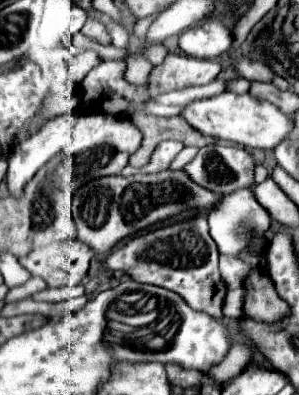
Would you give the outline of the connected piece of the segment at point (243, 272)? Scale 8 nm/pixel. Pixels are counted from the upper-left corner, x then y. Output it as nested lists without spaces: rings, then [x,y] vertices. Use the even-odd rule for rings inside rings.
[[[220,256],[220,274],[222,278],[226,280],[228,288],[230,286],[242,286],[246,276],[248,276],[248,270],[244,266],[244,262],[240,262],[238,258],[226,258],[226,256]]]

